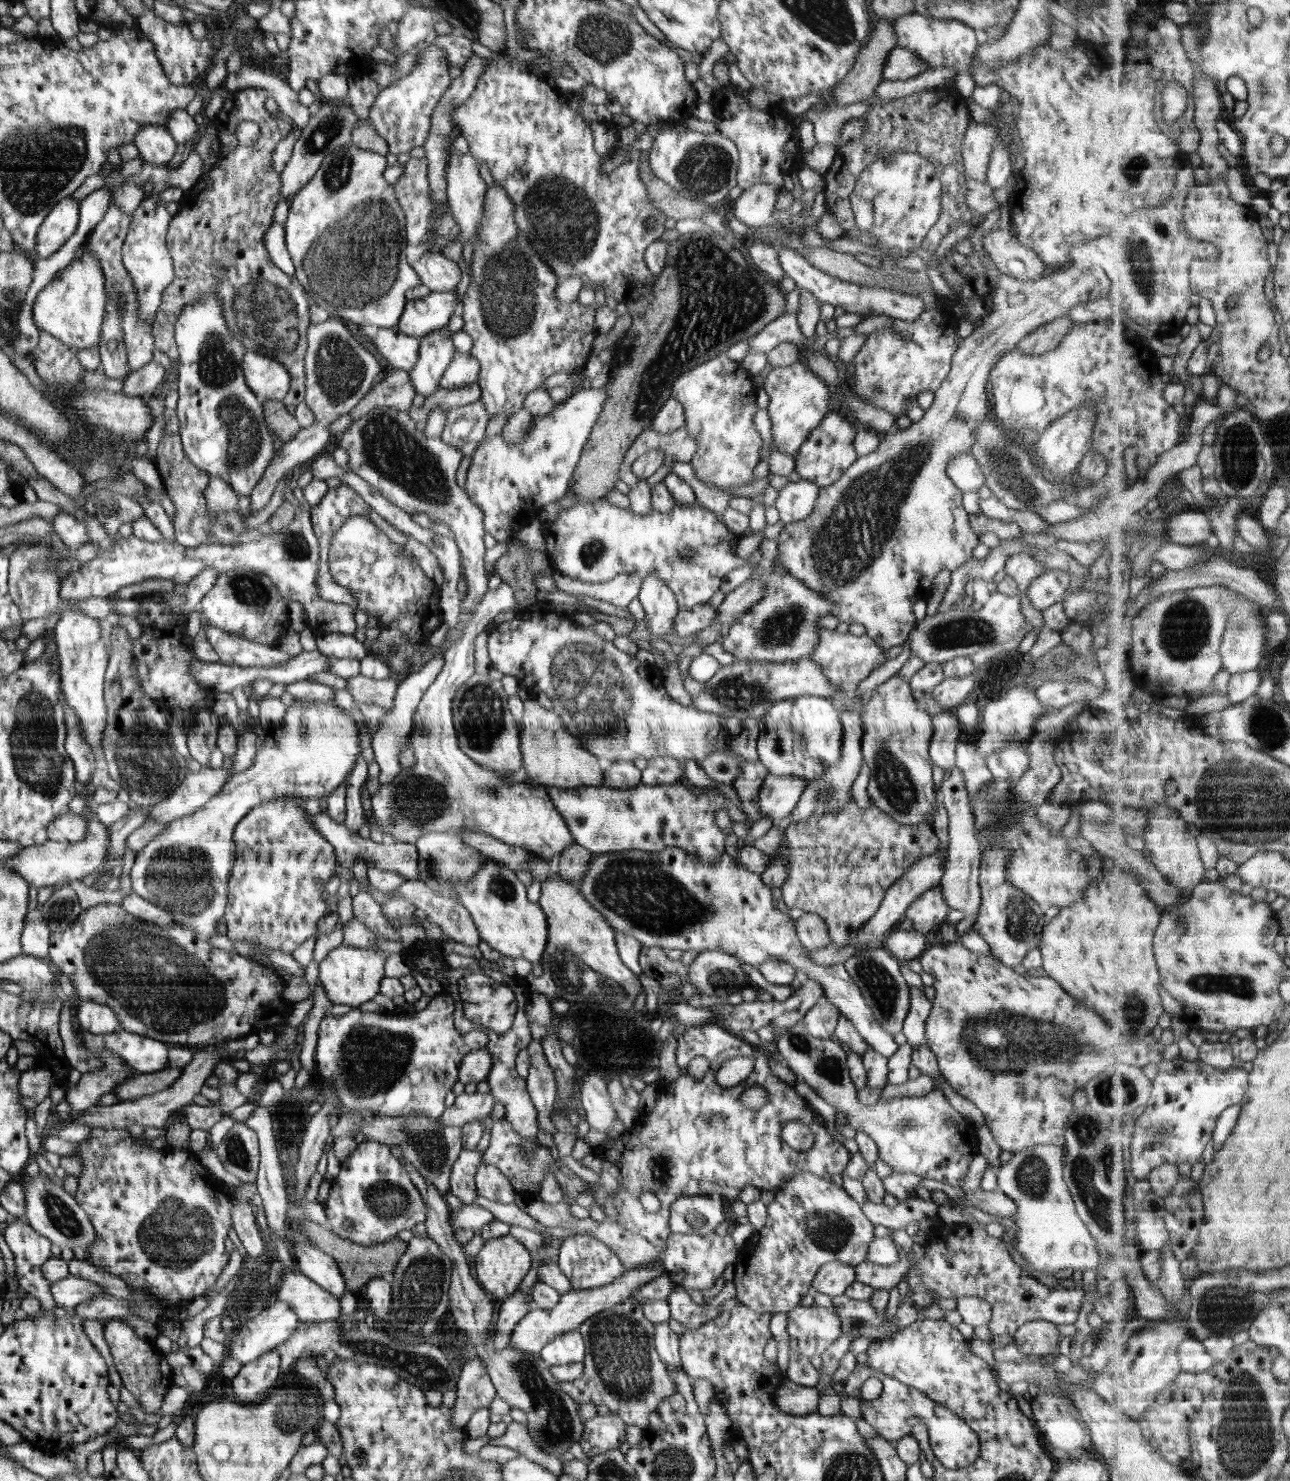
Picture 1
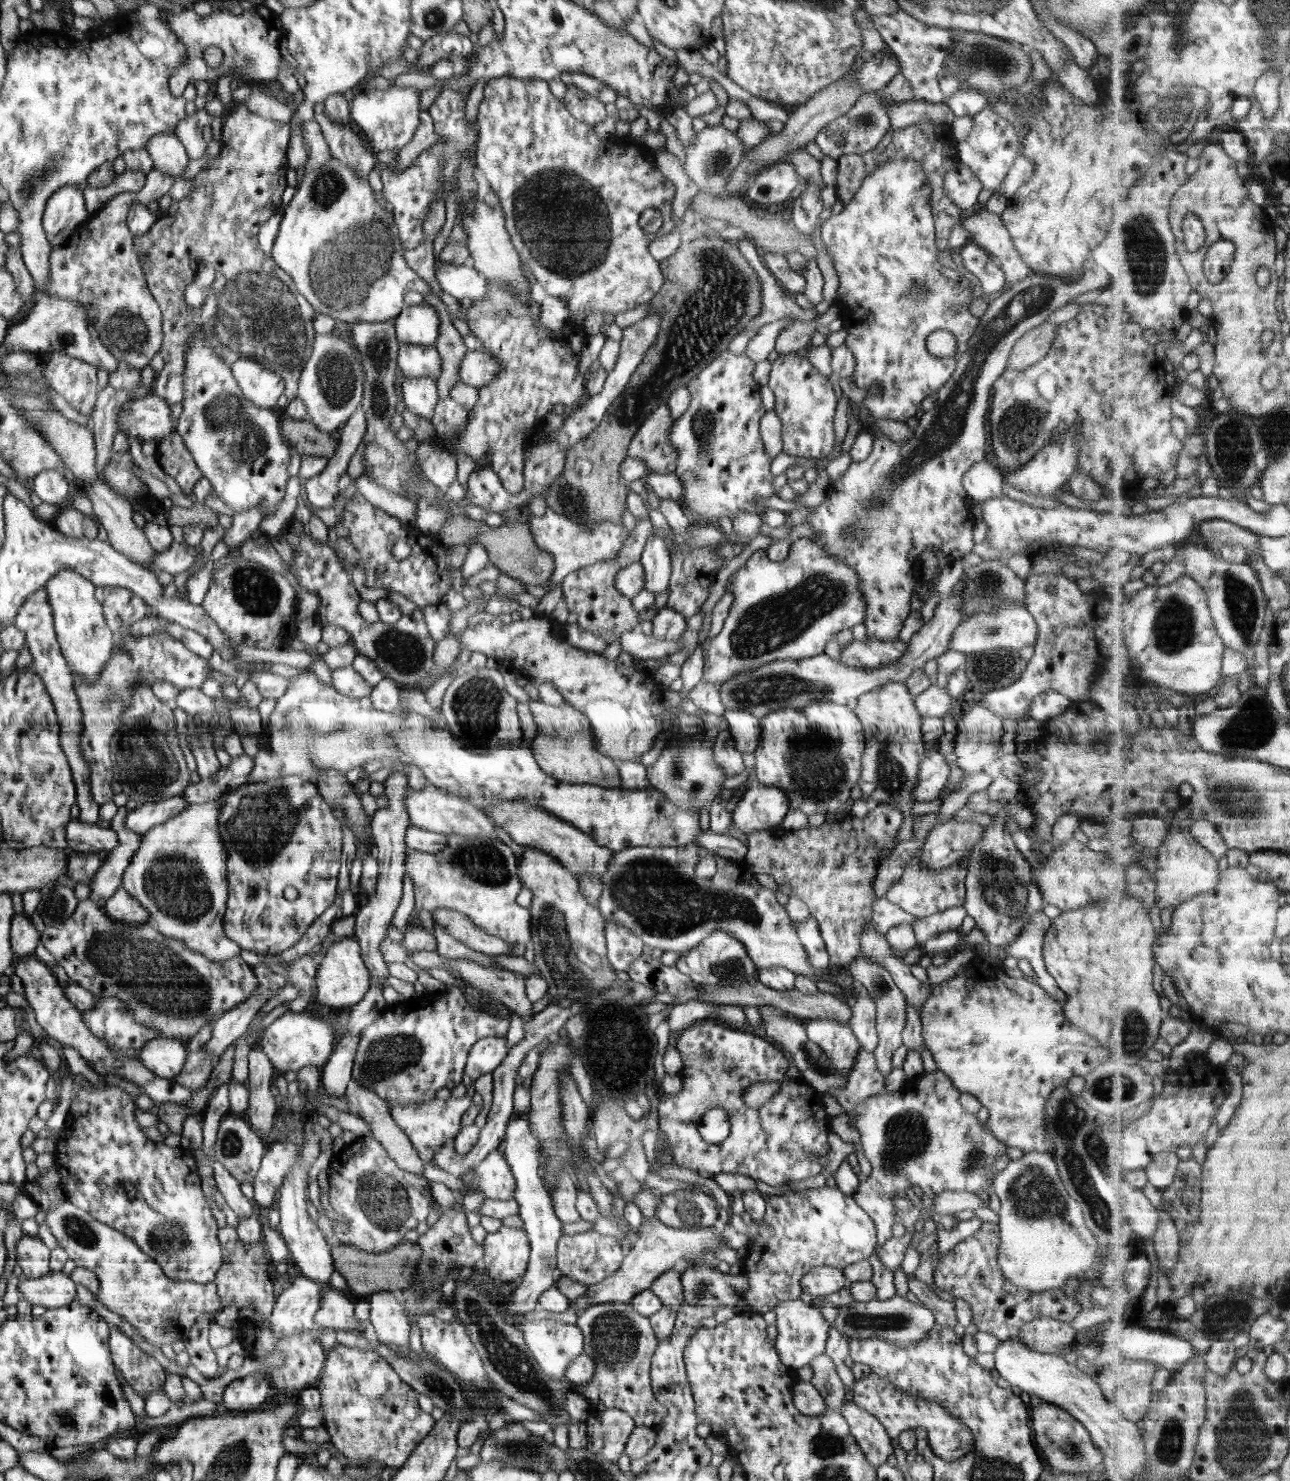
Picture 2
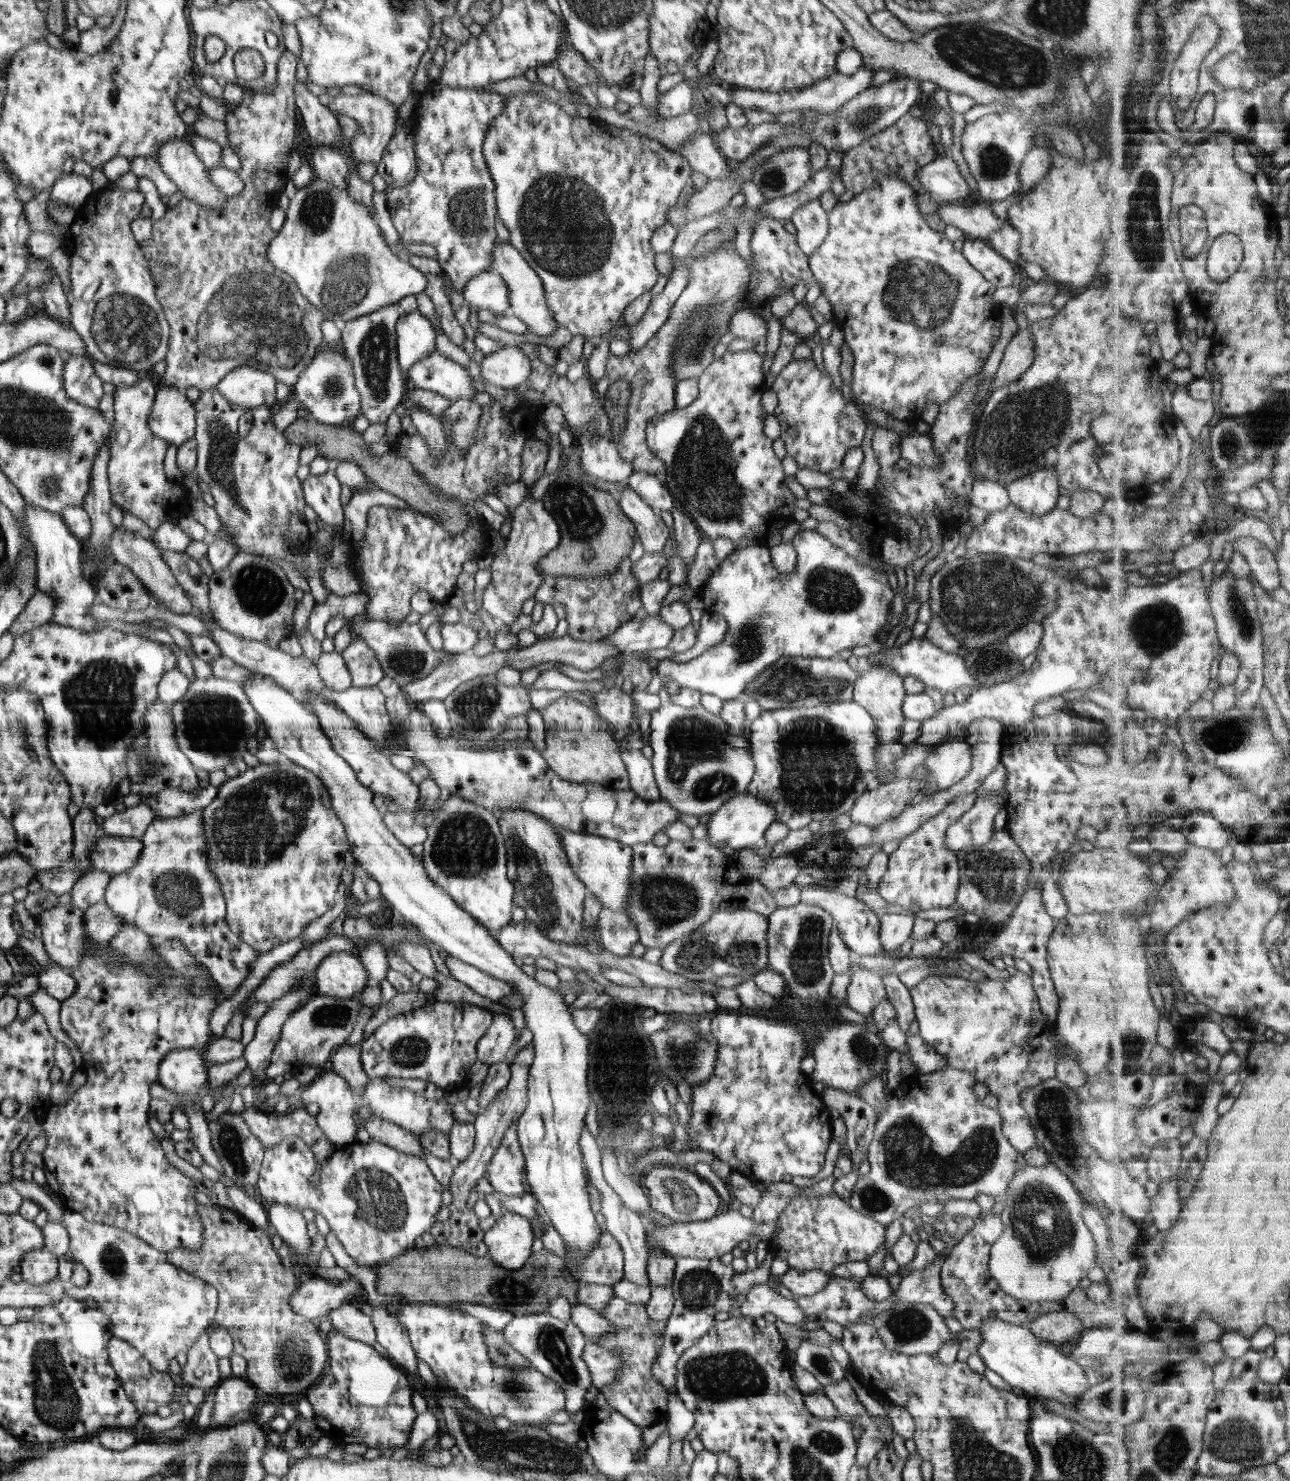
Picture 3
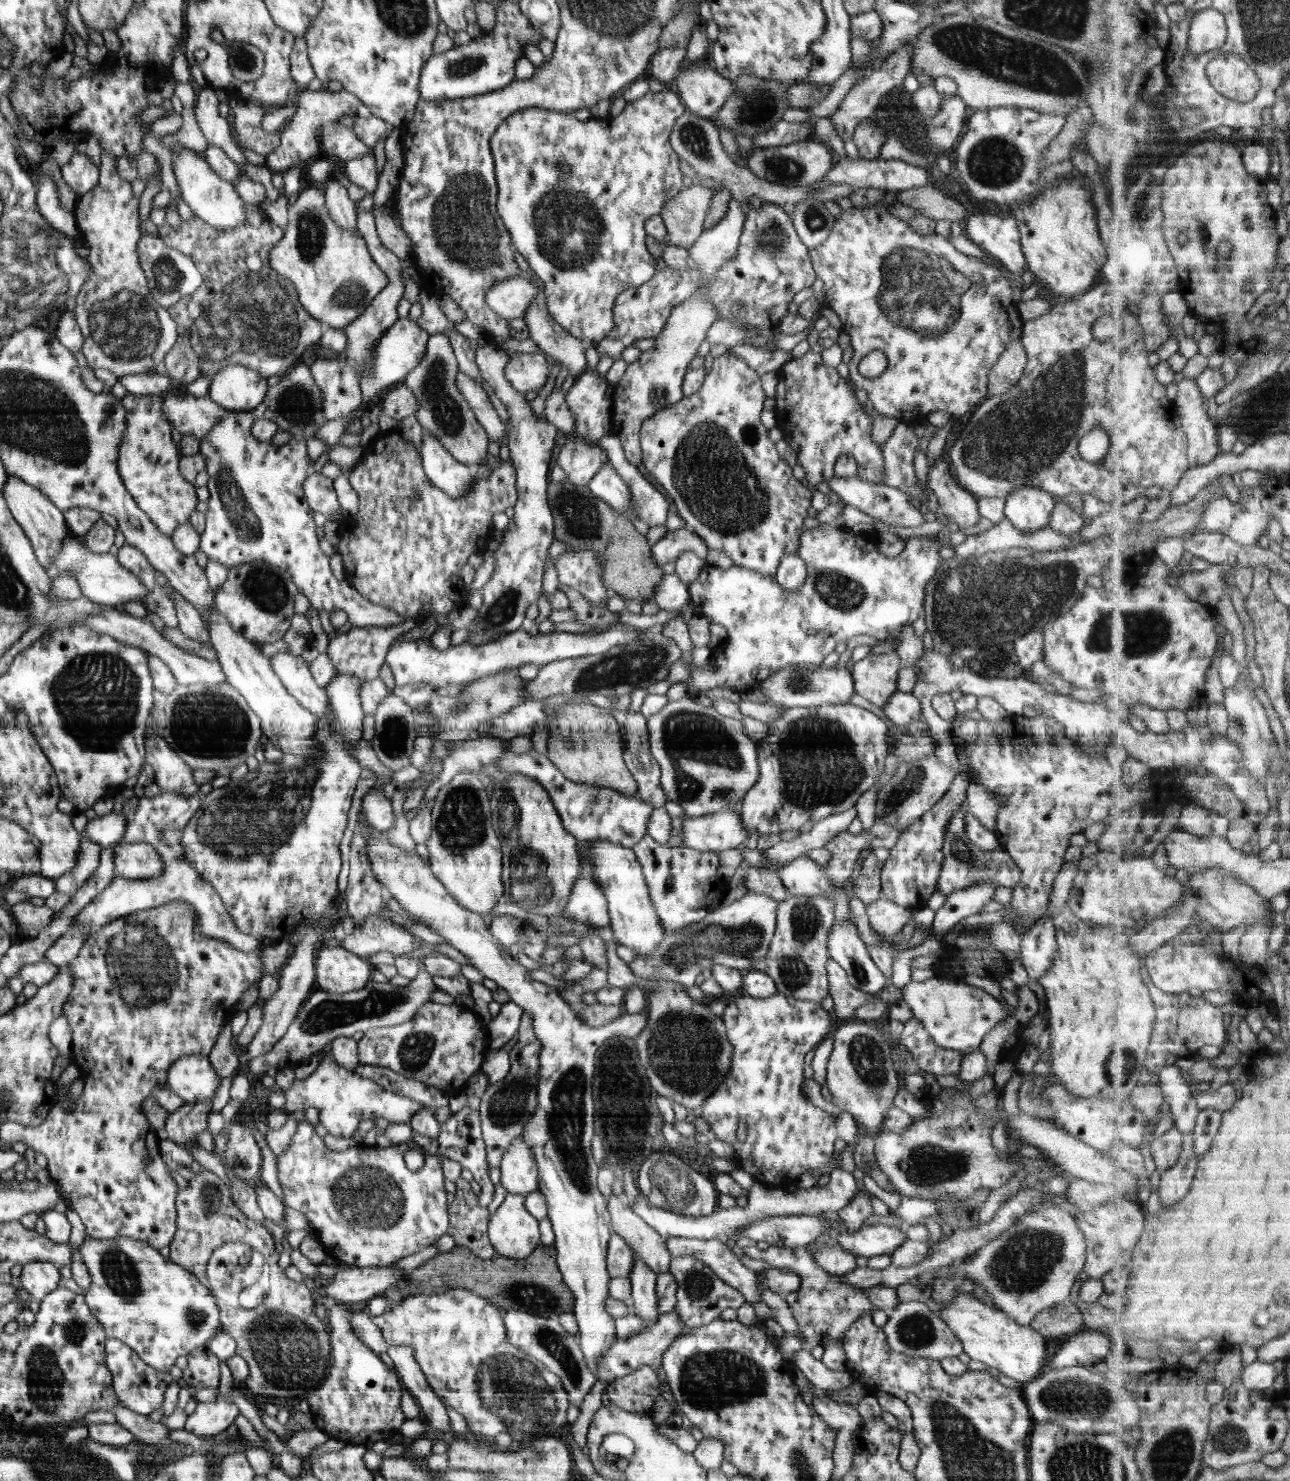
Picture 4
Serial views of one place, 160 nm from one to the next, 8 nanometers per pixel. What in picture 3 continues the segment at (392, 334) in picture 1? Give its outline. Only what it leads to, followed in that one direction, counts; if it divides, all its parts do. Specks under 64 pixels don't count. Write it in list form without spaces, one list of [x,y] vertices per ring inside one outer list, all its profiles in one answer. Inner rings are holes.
[[[435,349],[408,371],[408,386],[436,392],[450,401],[472,401],[478,393],[468,373],[467,367],[462,367]]]

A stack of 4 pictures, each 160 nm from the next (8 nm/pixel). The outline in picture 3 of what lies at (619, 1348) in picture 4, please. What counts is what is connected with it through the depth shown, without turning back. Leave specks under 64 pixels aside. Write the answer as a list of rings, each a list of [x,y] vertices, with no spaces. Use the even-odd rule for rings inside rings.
[[[588,1342],[585,1346],[582,1360],[588,1365],[588,1372],[592,1376],[592,1386],[598,1390],[616,1381],[624,1365],[618,1352],[612,1352],[608,1350],[608,1347],[598,1346],[593,1342]]]

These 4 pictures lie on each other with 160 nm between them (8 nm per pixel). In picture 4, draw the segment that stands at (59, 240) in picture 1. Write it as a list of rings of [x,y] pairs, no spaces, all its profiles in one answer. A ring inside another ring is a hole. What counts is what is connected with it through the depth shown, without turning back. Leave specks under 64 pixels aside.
[[[75,151],[67,165],[61,167],[61,173],[66,184],[79,197],[98,185],[100,168],[88,156]]]

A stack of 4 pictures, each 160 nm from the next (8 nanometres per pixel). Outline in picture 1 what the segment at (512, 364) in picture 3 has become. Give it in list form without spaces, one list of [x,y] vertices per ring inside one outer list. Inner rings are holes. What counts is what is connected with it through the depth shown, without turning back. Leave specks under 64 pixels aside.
[[[457,353],[444,371],[438,388],[456,390],[466,387],[479,379],[479,362],[468,353]]]

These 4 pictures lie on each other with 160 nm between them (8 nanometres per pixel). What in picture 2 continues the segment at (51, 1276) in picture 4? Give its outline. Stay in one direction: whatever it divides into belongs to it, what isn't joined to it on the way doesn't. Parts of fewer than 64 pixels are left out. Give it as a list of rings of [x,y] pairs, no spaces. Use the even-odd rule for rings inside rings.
[[[24,1235],[15,1248],[15,1258],[27,1279],[42,1278],[52,1272],[50,1248],[40,1237]]]

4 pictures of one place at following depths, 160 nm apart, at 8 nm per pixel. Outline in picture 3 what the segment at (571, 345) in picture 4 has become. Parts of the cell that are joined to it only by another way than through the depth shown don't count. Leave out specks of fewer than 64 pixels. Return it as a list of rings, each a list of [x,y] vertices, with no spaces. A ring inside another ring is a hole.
[[[497,239],[493,250],[493,261],[490,270],[496,271],[505,280],[509,290],[510,313],[526,323],[529,332],[536,336],[550,336],[557,326],[553,315],[545,301],[545,290],[541,278],[533,268],[524,260],[511,243],[501,244]]]

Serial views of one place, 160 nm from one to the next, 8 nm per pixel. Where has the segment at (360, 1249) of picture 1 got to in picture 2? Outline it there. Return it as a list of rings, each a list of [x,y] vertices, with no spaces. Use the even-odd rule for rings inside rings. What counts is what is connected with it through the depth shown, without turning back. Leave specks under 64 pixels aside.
[[[336,1241],[332,1245],[331,1255],[335,1270],[347,1280],[348,1290],[364,1297],[376,1292],[393,1292],[396,1289],[408,1288],[417,1278],[417,1264],[419,1264],[422,1251],[418,1243],[408,1241],[395,1246],[392,1250],[378,1253],[364,1252]]]

